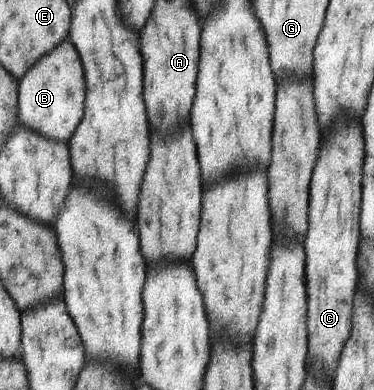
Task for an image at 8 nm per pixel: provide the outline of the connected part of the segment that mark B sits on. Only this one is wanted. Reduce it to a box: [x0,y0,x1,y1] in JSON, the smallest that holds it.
[19,41,85,141]

